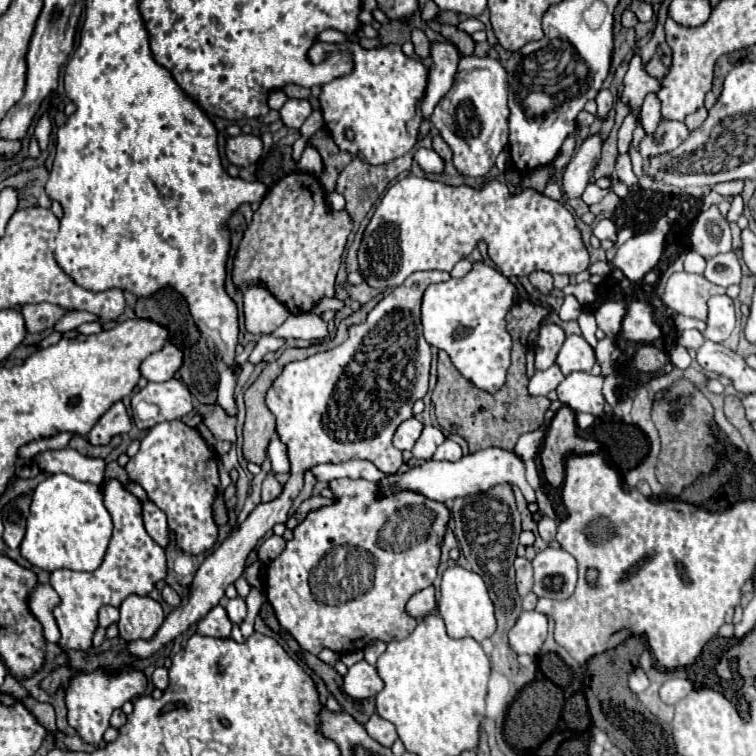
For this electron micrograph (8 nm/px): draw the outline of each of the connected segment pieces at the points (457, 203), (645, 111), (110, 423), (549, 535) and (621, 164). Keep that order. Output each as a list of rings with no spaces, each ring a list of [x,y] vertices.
[[[405,176],[397,180],[387,194],[383,196],[381,204],[377,206],[359,248],[359,270],[365,282],[373,288],[393,288],[405,282],[417,270],[447,270],[451,272],[453,266],[469,256],[479,242],[487,242],[489,258],[505,276],[529,276],[531,272],[543,270],[549,274],[579,274],[589,268],[589,254],[581,242],[581,234],[575,226],[573,214],[561,204],[537,190],[521,190],[519,194],[509,192],[507,184],[503,182],[489,182],[483,188],[475,190],[471,186],[449,186],[439,180],[419,178],[419,176]]]
[[[651,92],[651,94],[647,94],[647,98],[645,98],[645,102],[643,102],[643,108],[641,108],[641,126],[643,126],[643,130],[651,136],[651,132],[655,132],[655,128],[659,126],[659,120],[661,120],[659,100],[657,100],[657,96]]]
[[[117,402],[113,404],[101,418],[99,422],[91,428],[91,432],[85,436],[89,444],[95,444],[95,446],[105,446],[111,442],[111,438],[115,434],[123,434],[123,432],[129,432],[131,430],[131,420],[129,420],[129,414],[123,406],[123,402]]]
[[[543,516],[539,520],[539,536],[543,538],[543,542],[553,542],[555,534],[557,534],[557,524],[551,518]]]
[[[625,152],[625,154],[621,154],[619,158],[617,158],[617,166],[615,166],[615,174],[619,176],[619,180],[623,180],[627,186],[635,186],[639,180],[637,180],[637,176],[633,174],[633,170],[631,170],[631,160],[629,160],[629,154]]]

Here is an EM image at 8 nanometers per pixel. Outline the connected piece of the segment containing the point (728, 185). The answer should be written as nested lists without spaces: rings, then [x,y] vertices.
[[[731,180],[731,182],[723,182],[723,184],[715,184],[713,186],[715,192],[719,192],[721,196],[737,196],[743,190],[743,180]]]

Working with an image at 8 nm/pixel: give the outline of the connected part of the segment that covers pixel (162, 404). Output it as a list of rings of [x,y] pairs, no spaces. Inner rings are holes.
[[[171,378],[167,382],[149,382],[143,390],[139,390],[131,396],[131,406],[135,406],[141,400],[145,400],[149,404],[157,404],[159,416],[149,422],[137,420],[135,424],[139,428],[151,428],[165,420],[177,420],[193,410],[191,394],[189,394],[187,386],[183,382],[179,382],[177,378]]]

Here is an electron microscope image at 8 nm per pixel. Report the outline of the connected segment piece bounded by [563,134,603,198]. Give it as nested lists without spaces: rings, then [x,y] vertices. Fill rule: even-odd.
[[[601,134],[587,136],[579,150],[575,152],[575,156],[571,158],[571,162],[567,164],[563,174],[563,190],[569,198],[581,198],[585,186],[593,176],[593,168],[599,162],[601,146],[603,146]]]

